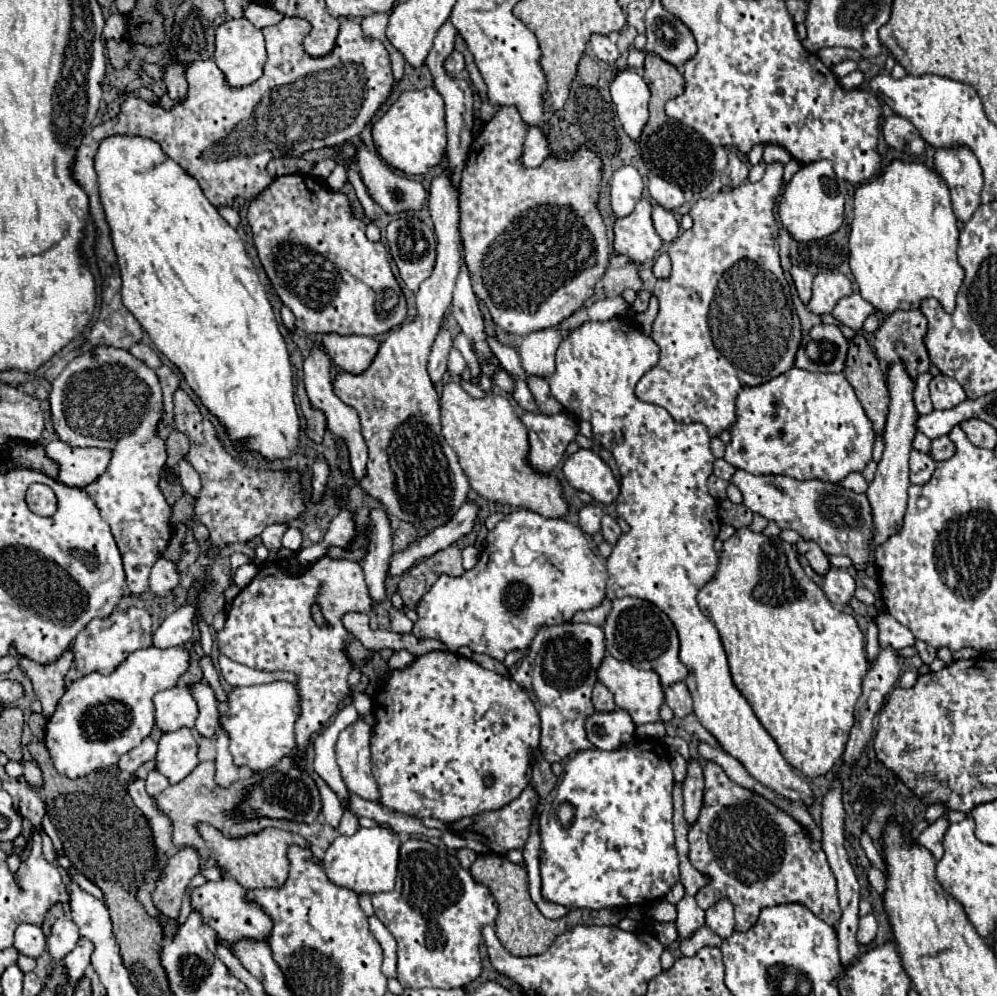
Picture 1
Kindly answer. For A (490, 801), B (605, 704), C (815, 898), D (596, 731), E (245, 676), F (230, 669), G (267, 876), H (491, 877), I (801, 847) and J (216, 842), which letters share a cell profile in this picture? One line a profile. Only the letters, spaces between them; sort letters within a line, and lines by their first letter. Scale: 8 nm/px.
A
B
C I
D
E F
G J
H

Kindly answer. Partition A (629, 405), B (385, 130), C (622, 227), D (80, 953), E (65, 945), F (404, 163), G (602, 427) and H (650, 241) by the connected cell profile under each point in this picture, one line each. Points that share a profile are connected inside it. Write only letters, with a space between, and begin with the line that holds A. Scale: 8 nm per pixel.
A G
B F
C H
D
E

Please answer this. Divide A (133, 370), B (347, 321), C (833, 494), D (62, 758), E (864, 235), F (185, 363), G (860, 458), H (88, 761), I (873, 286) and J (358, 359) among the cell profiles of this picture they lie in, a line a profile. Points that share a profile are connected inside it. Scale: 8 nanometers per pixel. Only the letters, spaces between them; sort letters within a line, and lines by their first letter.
A
B
C
D H
E I
F
G
J

